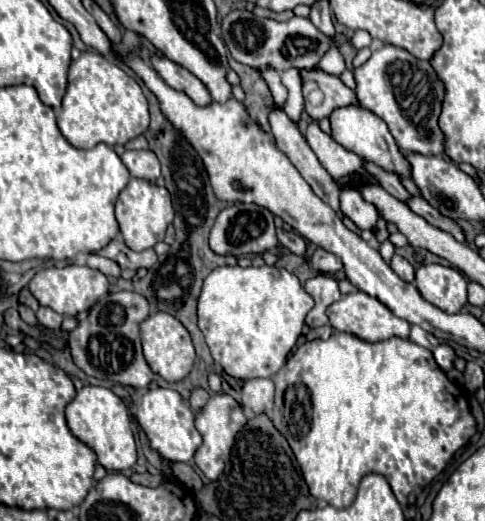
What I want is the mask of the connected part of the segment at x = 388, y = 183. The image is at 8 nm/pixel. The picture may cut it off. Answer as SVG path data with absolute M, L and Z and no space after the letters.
M364 160L364 170L388 192L388 194L392 194L394 198L398 198L398 200L406 200L410 194L404 190L404 186L400 184L400 178L396 176L396 174L392 174L392 172L386 172L384 168L380 168L380 166L376 166L374 162L368 162L368 160Z

